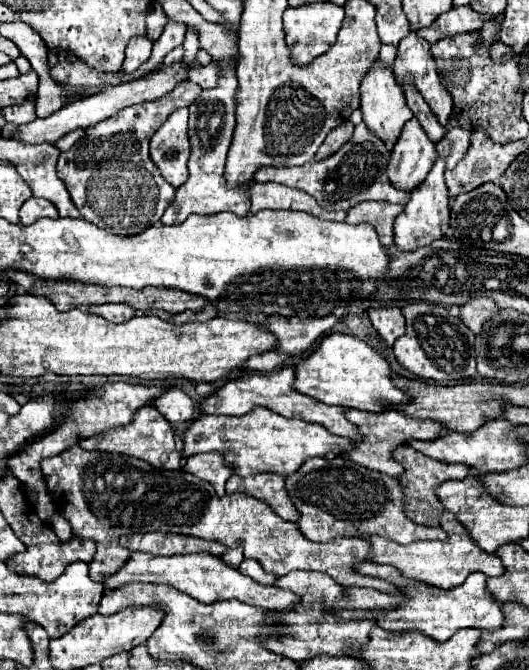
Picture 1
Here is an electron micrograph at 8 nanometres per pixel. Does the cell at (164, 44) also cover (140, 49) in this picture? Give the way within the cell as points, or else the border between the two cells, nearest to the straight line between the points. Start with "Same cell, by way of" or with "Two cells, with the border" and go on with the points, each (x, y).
Two cells, with the border (128, 75), (135, 72), (142, 64), (149, 60), (152, 53), (153, 41)

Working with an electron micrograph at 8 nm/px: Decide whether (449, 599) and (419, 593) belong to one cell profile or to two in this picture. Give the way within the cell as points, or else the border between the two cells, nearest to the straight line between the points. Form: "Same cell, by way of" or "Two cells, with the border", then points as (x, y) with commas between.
Same cell, by way of (432, 602)

